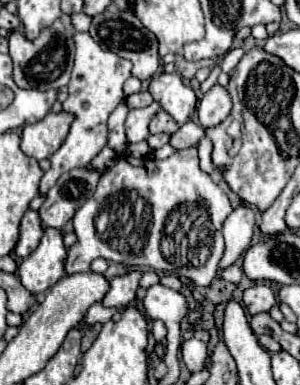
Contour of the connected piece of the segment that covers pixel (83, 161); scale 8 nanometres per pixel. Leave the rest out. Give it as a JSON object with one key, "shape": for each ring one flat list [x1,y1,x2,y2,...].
{"shape":[[86,32,74,36,76,42,76,60,72,78,68,84,68,100,62,104,62,110,70,114,74,120,70,124,70,132,62,146,50,156,50,170,44,172,40,180,40,192,48,192,56,180,78,166,86,166,108,142,108,116,114,112,114,108,124,100,122,86,130,78,130,60,120,58,118,54,100,48]]}

